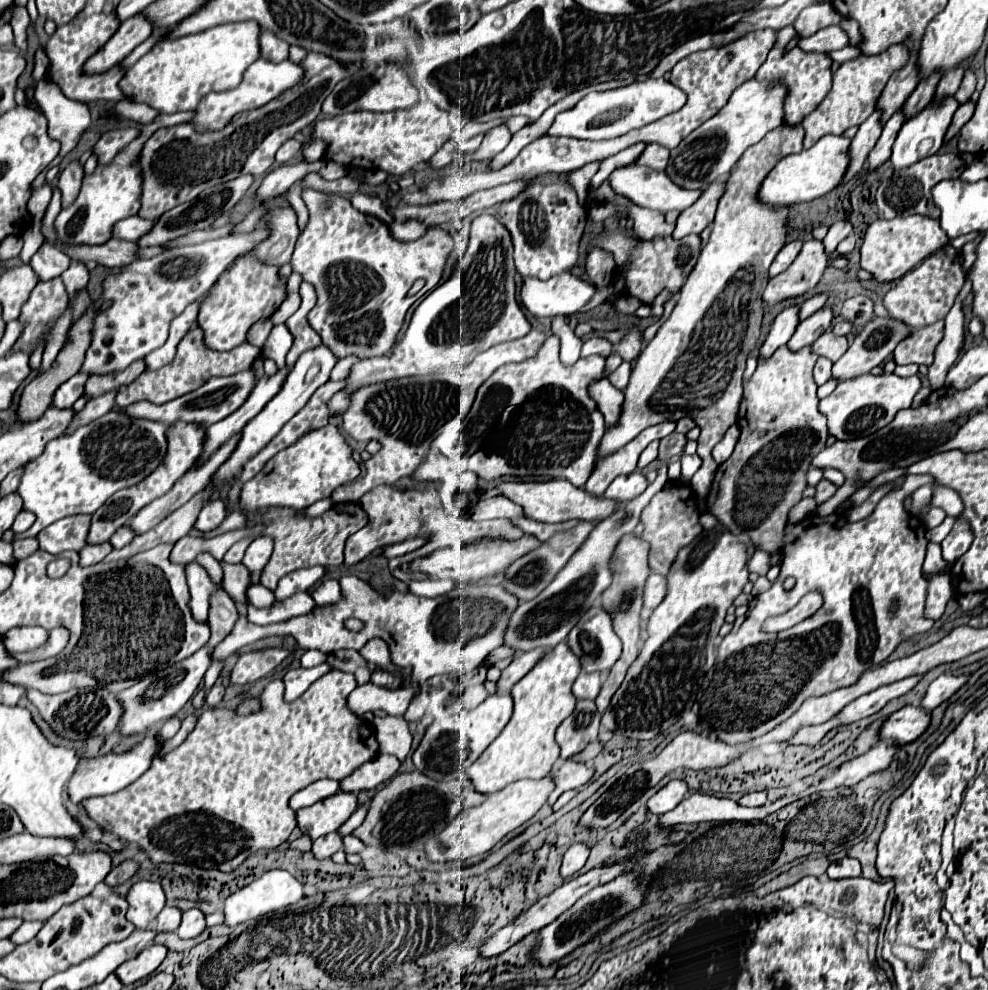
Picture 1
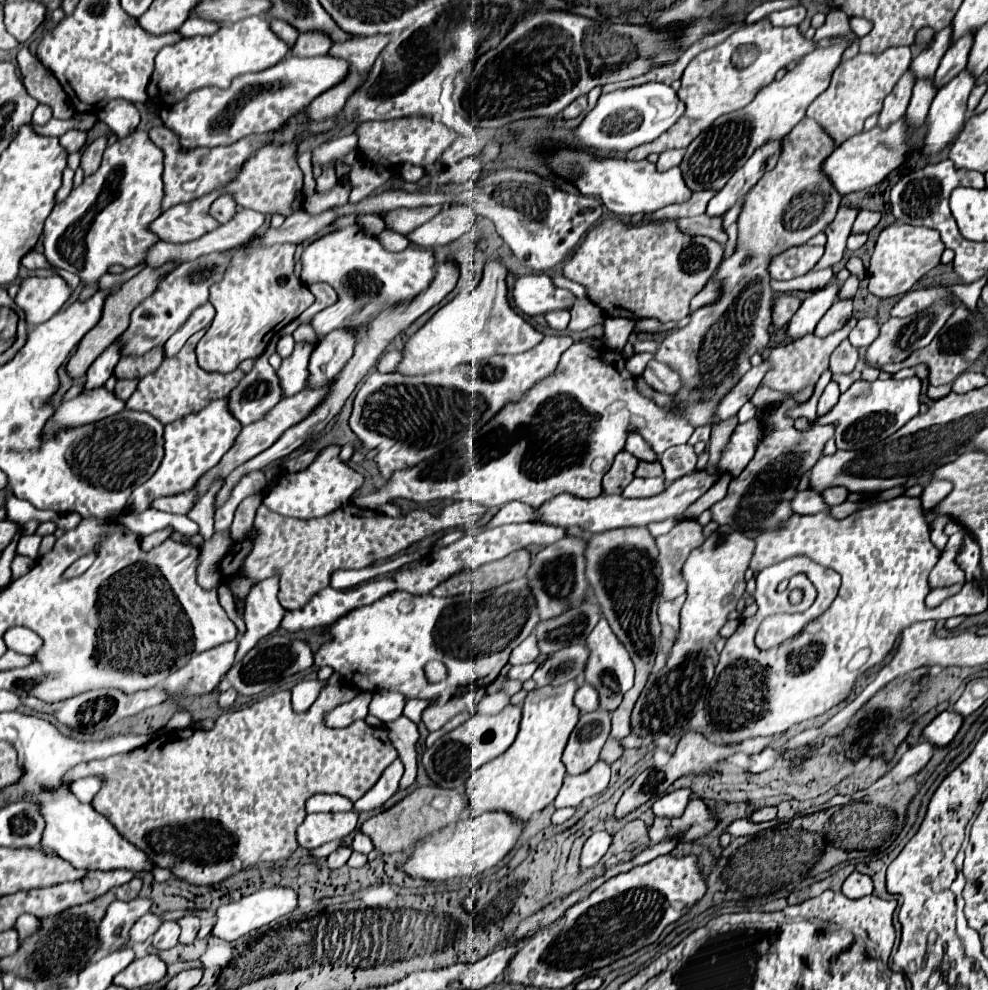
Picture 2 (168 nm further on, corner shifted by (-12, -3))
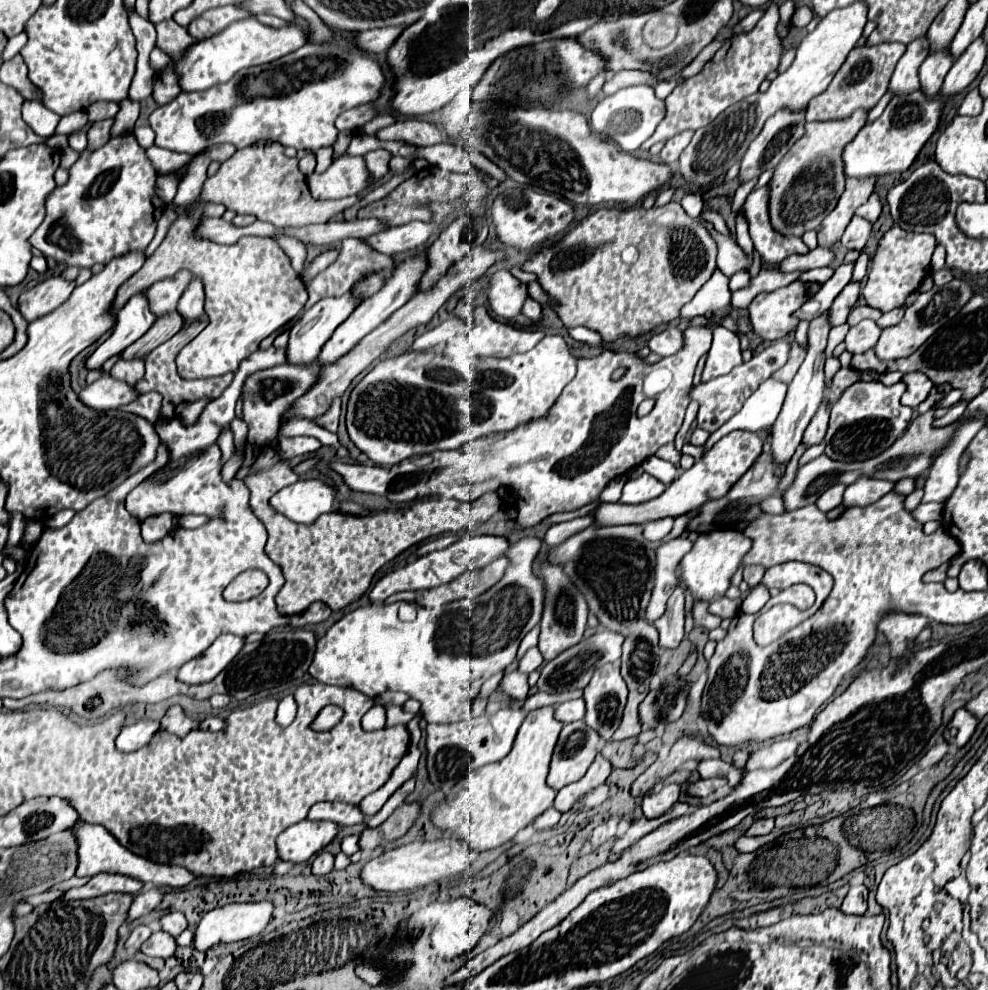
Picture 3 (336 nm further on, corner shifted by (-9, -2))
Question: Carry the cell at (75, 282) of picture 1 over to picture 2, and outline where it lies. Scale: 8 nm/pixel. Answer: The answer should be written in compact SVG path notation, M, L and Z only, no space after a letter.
M134 130L122 140L116 140L112 146L104 150L104 158L100 168L84 176L82 184L70 192L70 196L62 202L58 202L52 210L52 214L44 222L42 230L42 246L44 256L54 268L62 268L68 272L76 272L80 280L88 284L88 288L82 290L80 300L90 298L98 290L96 280L106 274L106 270L112 264L122 264L124 268L134 268L138 262L146 260L148 250L158 242L158 236L150 232L150 224L162 214L162 164L164 164L164 152L150 142L148 132Z

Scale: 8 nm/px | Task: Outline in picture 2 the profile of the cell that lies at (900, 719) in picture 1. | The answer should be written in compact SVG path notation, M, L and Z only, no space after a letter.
M946 710L940 716L936 716L930 722L930 726L926 726L924 736L930 742L934 742L936 746L948 746L956 738L956 734L960 732L962 722L964 722L964 718L960 714L956 714L952 710Z

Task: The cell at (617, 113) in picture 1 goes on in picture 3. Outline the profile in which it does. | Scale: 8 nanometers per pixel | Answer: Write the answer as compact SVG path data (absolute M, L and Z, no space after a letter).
M635 85L617 91L615 95L605 97L591 113L591 129L599 135L605 135L619 143L627 153L635 153L657 129L665 117L665 101L655 95L655 89L649 85Z

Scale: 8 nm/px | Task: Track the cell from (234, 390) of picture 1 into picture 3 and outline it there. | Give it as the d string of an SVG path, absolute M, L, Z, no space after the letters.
M313 363L309 367L297 367L297 365L275 365L271 369L263 369L259 373L253 373L247 377L243 385L243 421L249 425L249 443L255 445L269 445L279 431L279 417L285 409L291 407L295 399L299 399L313 383L315 375L319 373L319 365Z

